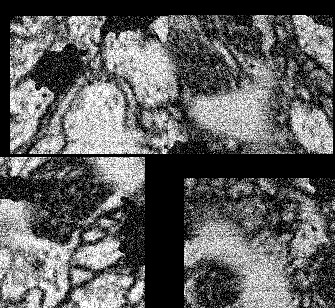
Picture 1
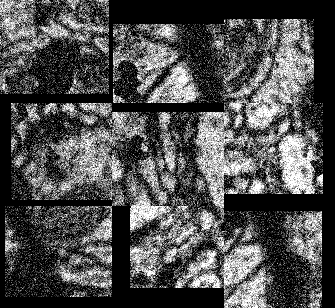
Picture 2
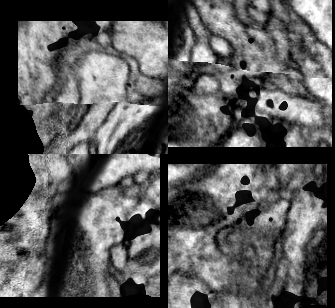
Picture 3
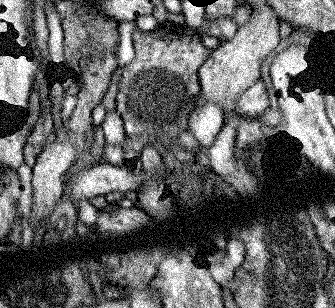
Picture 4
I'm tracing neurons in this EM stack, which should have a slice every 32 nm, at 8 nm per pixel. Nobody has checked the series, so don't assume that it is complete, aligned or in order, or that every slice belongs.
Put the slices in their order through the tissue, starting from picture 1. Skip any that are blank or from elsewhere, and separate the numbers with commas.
1, 3, 4, 2

